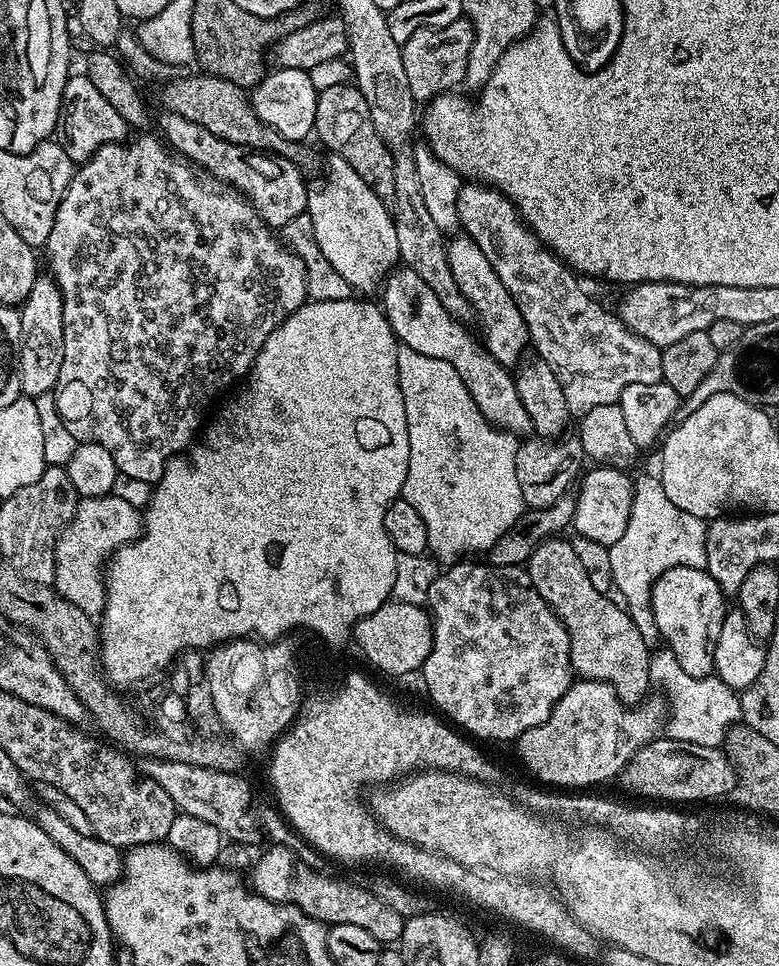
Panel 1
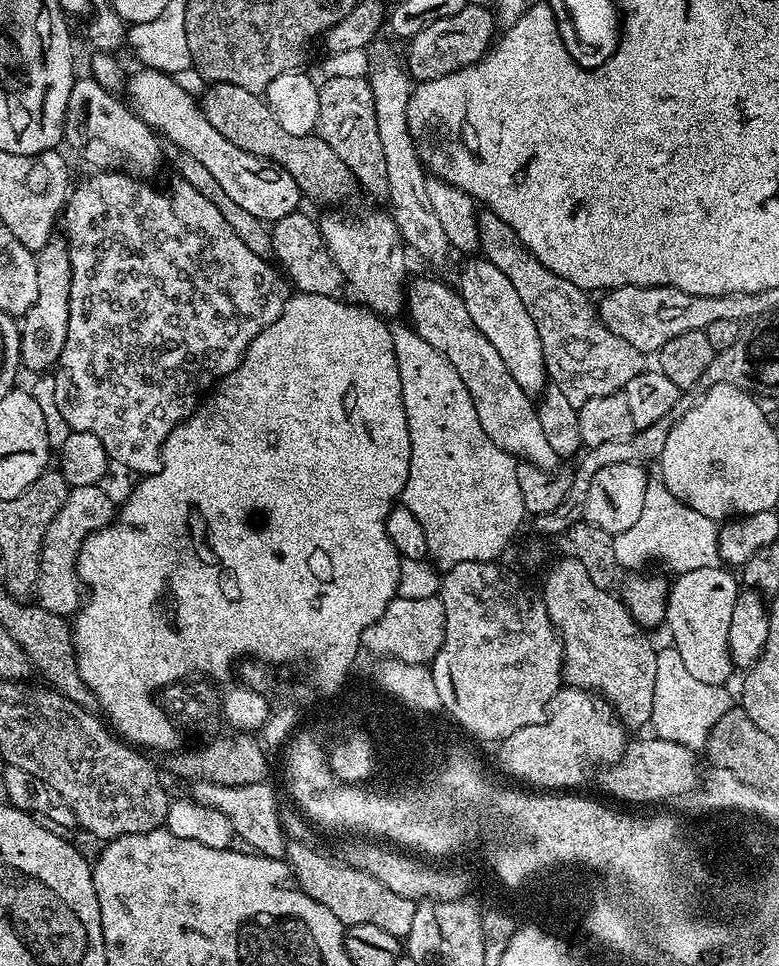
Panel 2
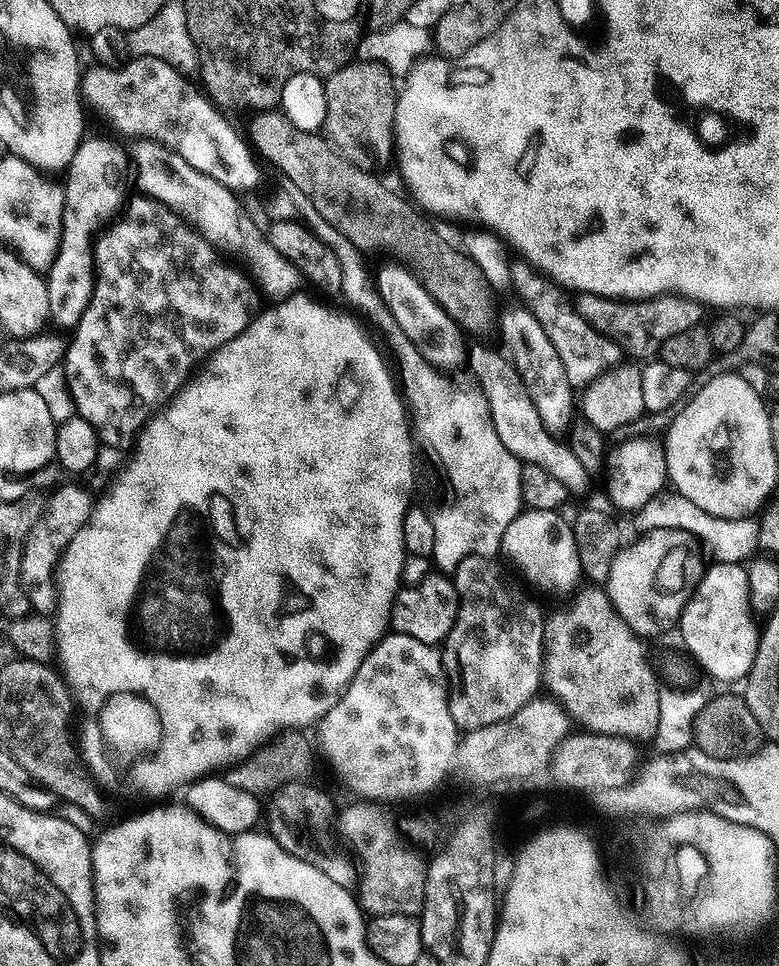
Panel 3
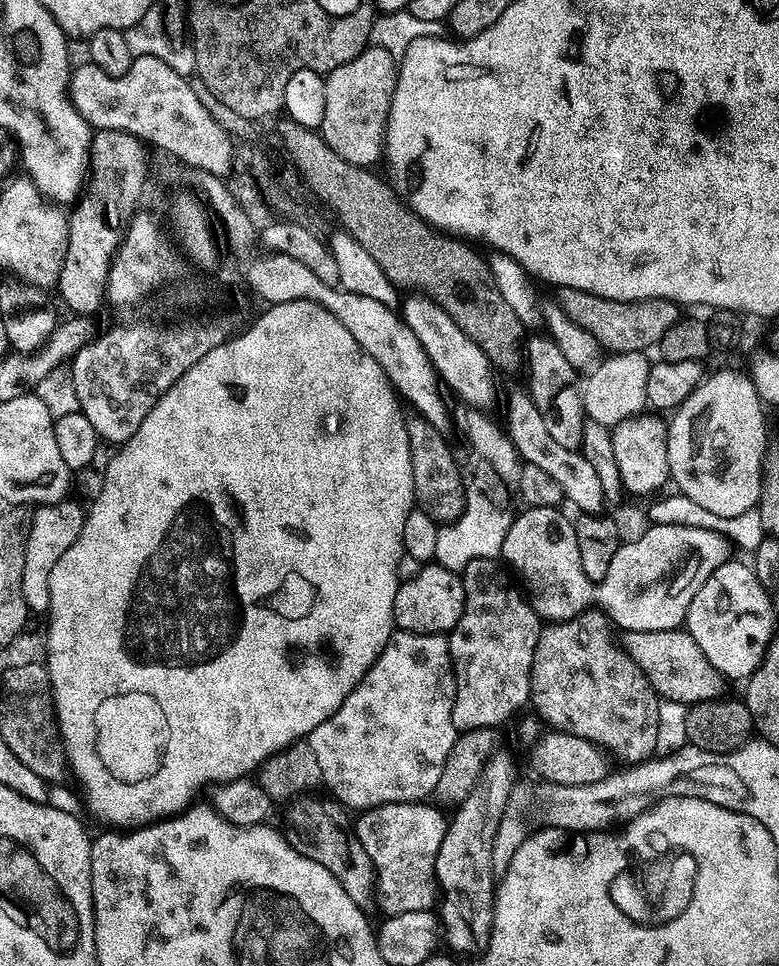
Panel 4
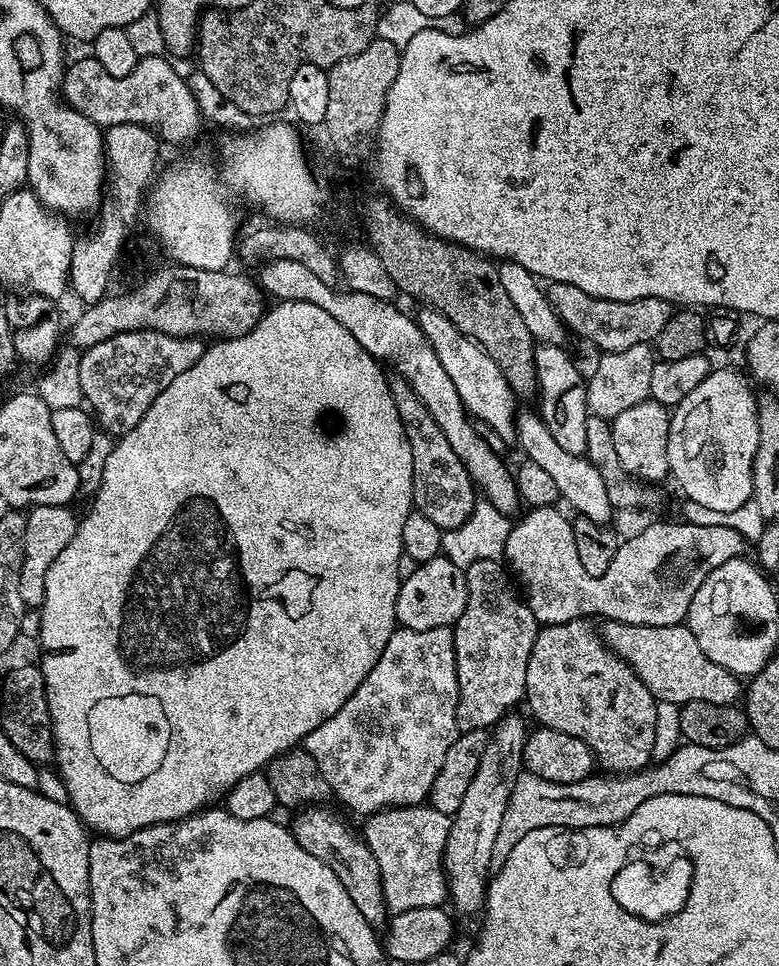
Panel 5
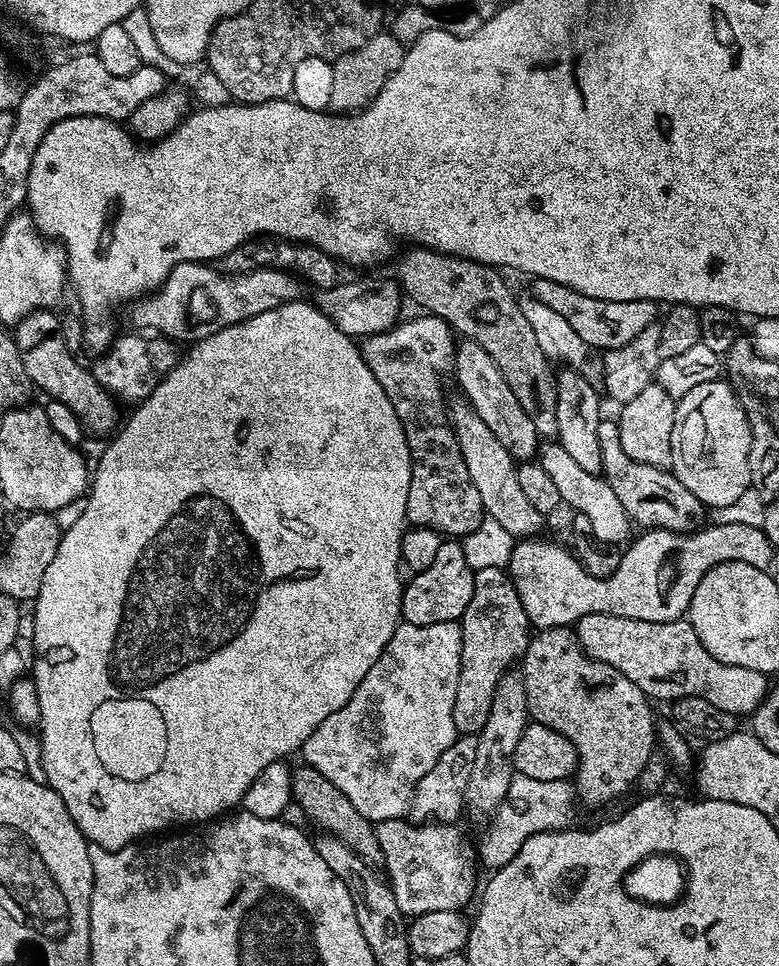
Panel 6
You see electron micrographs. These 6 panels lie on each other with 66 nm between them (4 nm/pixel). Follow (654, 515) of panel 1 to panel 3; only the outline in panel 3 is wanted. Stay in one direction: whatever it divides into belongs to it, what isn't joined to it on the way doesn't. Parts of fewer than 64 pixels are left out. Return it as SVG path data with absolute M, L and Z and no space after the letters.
M679 494L668 495L656 496L650 502L646 502L644 508L640 509L638 519L640 519L642 529L668 528L670 531L687 533L692 538L697 536L698 539L705 540L714 551L722 555L719 557L731 558L736 562L743 561L745 559L743 556L749 555L748 557L751 557L757 551L758 524L755 519L727 520L726 518L718 518L706 514L706 510L698 510L698 506L694 506L694 502L690 502L690 498Z

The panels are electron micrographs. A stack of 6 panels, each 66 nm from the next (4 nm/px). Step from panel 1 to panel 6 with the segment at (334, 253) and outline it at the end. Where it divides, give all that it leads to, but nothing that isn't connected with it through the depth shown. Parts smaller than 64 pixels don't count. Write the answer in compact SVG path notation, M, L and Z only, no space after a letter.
M475 342L461 343L456 350L455 376L464 390L462 392L468 404L472 406L477 416L486 422L486 426L494 432L495 438L509 451L510 455L520 462L531 461L537 455L542 443L541 437L537 436L534 422L530 422L526 410L518 406L518 398L514 398L514 390L506 386L490 354L486 354L486 350L482 350L482 346L478 346Z

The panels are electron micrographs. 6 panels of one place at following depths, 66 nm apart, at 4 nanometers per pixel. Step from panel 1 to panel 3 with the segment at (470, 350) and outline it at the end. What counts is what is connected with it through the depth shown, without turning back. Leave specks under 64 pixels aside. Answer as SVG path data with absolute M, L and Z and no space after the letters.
M488 348L471 349L470 364L472 360L472 372L484 391L484 400L488 403L487 419L497 432L502 446L524 464L542 466L546 474L554 474L558 482L566 485L569 493L576 494L588 484L588 472L584 469L584 460L576 456L571 447L563 448L557 437L548 431L548 427L542 422L542 414L534 410L534 402L530 394L524 388L520 375L516 373L516 367L506 359L499 351L491 352Z

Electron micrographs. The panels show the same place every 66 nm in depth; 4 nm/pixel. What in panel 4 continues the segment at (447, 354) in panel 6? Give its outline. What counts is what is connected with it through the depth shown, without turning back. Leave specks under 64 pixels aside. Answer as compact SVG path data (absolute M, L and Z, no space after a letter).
M423 418L409 419L408 437L410 438L410 462L414 466L414 490L416 504L430 518L434 518L441 525L449 525L459 519L464 512L466 490L462 486L460 464L452 458L444 436L439 427Z

